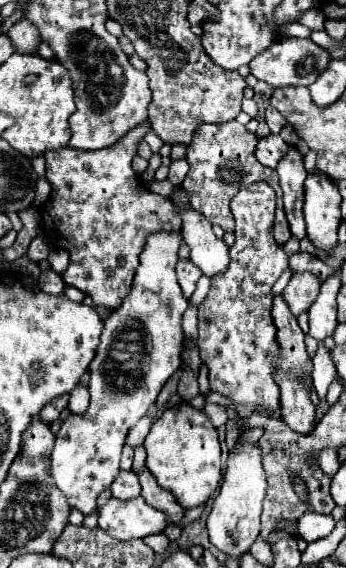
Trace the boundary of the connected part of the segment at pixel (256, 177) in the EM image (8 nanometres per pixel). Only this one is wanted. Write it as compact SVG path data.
M238 121L218 123L218 125L208 125L208 123L198 125L198 131L194 131L194 139L186 149L186 161L190 163L190 171L182 183L182 189L190 193L190 205L202 215L206 215L206 219L212 225L220 225L224 231L234 231L234 217L230 213L232 197L238 193L238 189L246 185L252 185L256 181L268 181L276 189L276 197L278 197L274 237L278 239L280 245L284 245L292 237L292 233L282 207L282 189L278 185L278 173L270 167L262 167L262 163L256 159L254 155L256 143L258 143L258 137L254 133L248 133L248 129L240 125Z

